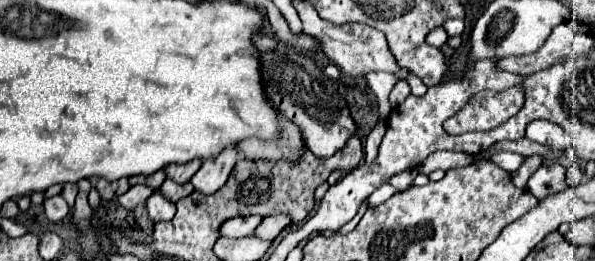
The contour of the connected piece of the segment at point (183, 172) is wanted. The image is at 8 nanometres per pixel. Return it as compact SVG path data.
M195 158L195 160L185 162L185 164L171 164L171 166L165 168L167 178L171 178L171 180L175 180L175 182L179 182L179 184L185 184L185 182L189 182L189 180L193 178L193 174L199 170L201 162L203 162L201 158Z

